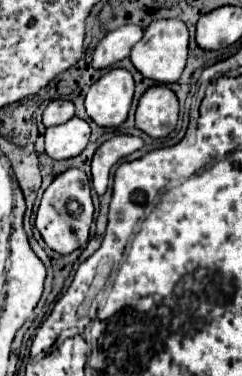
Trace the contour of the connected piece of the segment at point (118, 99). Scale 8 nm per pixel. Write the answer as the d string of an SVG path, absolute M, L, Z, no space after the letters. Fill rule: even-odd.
M116 68L94 82L86 94L86 112L102 128L118 128L130 112L134 80L128 70Z

